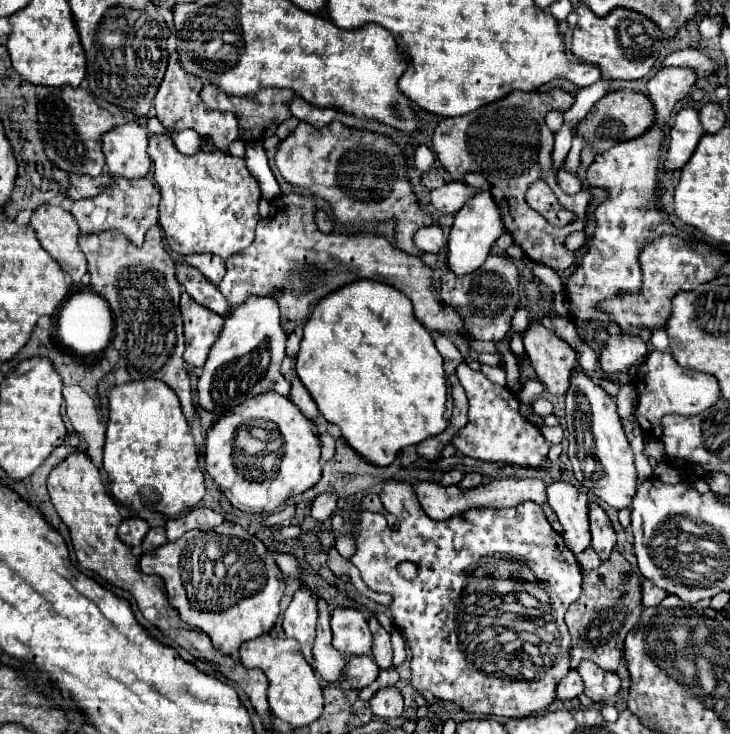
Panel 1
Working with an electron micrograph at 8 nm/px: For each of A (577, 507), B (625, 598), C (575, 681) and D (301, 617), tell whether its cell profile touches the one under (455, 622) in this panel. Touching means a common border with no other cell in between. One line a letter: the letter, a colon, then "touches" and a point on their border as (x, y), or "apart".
A: touches (567, 545)
B: touches (569, 661)
C: touches (559, 681)
D: apart

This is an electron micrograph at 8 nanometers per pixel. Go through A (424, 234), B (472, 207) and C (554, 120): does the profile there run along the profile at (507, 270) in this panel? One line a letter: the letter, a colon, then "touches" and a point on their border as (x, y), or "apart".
A: apart
B: touches (471, 271)
C: apart

